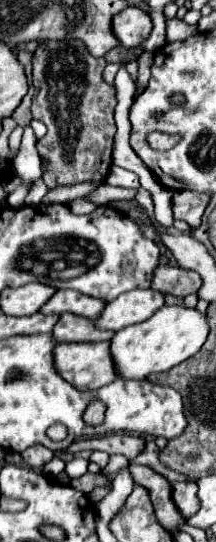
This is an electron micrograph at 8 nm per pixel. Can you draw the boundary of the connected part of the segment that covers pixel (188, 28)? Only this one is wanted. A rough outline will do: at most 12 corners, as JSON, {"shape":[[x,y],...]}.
{"shape":[[166,17],[166,41],[183,41],[197,34],[197,25]]}

